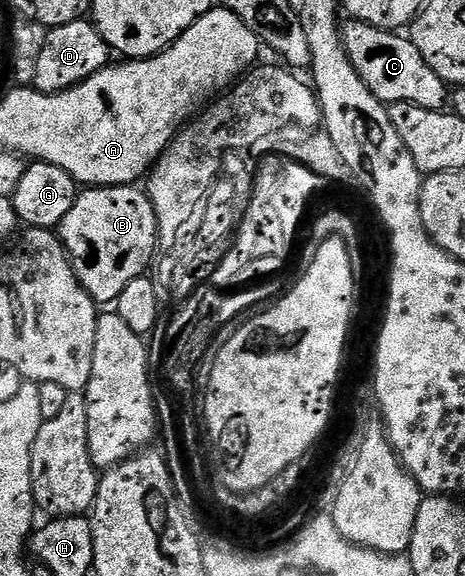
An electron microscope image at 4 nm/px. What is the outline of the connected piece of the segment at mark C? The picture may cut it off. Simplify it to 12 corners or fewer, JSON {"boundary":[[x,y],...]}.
{"boundary":[[350,20],[346,55],[384,104],[447,105],[409,37]]}

